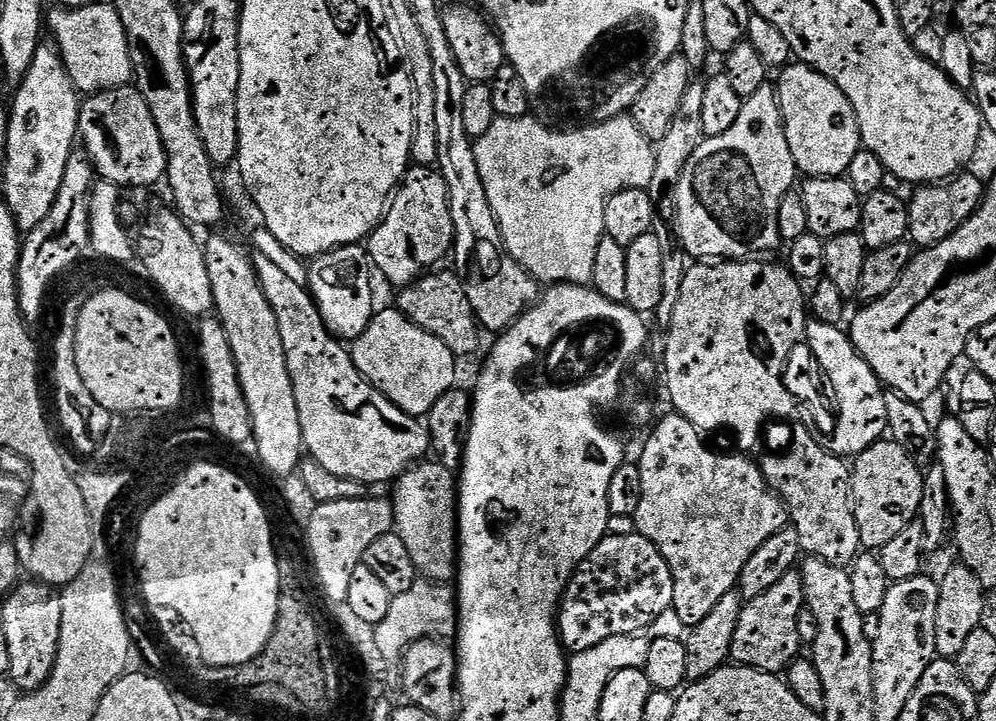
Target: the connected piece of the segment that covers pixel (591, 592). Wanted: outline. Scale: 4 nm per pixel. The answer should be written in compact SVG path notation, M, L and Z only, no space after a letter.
M637 531L626 534L625 536L614 536L609 534L605 536L604 541L598 546L594 546L594 550L590 550L588 557L577 566L575 574L570 578L570 582L566 586L564 597L560 599L560 611L558 613L560 642L569 653L575 654L582 650L590 650L590 646L598 646L598 642L602 642L606 634L632 636L636 632L644 632L648 630L651 624L655 625L660 617L671 609L673 602L674 578L670 574L670 566L666 566L666 558L662 558L662 554L658 554L658 546L654 546L654 542L650 542L645 536L641 536Z

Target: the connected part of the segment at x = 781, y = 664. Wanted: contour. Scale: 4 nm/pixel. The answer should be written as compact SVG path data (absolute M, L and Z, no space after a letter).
M796 570L787 572L776 585L766 590L766 594L758 594L758 598L747 601L740 611L738 627L734 629L734 642L730 642L731 663L759 672L783 673L801 655L798 614L804 607L801 573Z

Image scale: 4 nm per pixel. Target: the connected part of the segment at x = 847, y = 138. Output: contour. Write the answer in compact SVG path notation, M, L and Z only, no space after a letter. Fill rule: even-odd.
M793 62L779 73L780 81L775 81L776 97L780 100L780 113L784 123L786 142L790 146L790 154L794 154L797 173L808 178L843 177L848 171L854 154L858 154L862 147L862 137L858 130L858 118L854 114L854 106L850 106L850 98L830 82L822 74L806 64Z

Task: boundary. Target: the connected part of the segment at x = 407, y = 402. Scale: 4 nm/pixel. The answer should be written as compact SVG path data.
M395 307L377 311L368 328L351 345L352 361L387 400L406 414L427 417L428 411L457 383L457 357L442 341L414 326Z

